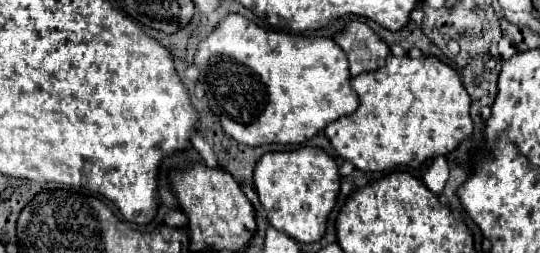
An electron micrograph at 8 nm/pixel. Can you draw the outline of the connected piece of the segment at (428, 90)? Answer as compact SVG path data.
M389 54L385 66L367 74L353 76L351 86L359 96L359 108L327 124L325 136L343 160L353 162L353 166L363 172L381 172L397 166L419 168L427 158L455 150L459 142L473 132L473 122L469 118L471 98L463 88L459 74L435 56L399 58Z

